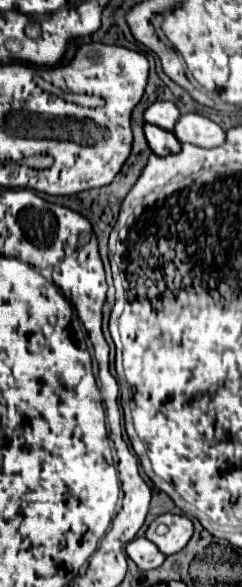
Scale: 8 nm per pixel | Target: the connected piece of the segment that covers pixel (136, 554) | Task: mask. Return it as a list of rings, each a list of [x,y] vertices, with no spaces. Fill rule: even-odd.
[[[144,536],[142,538],[136,538],[132,540],[128,546],[126,546],[126,554],[136,562],[136,566],[140,570],[152,570],[152,568],[158,568],[162,562],[164,562],[164,554],[158,550],[158,546],[150,540],[146,540]]]

